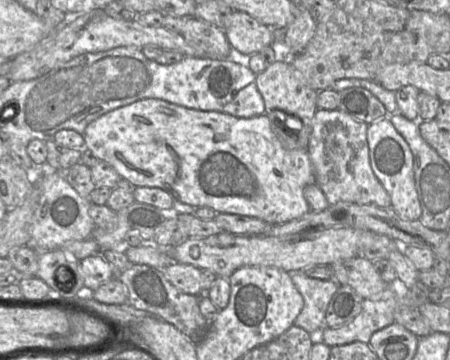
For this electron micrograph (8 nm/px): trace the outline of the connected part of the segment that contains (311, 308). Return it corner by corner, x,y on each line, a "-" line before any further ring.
302,272
288,273
304,299
304,306
294,320
294,325
309,334
318,334
324,327
328,304
339,284
335,280
312,278

